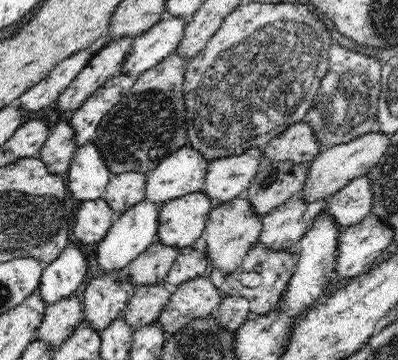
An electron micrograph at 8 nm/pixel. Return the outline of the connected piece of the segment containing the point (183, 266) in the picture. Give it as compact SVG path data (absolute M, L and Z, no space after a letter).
M192 247L182 248L165 281L173 285L181 284L196 277L209 275L210 269L211 261L207 251Z

